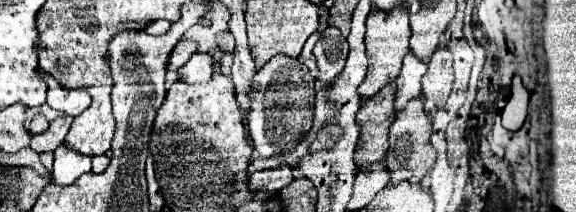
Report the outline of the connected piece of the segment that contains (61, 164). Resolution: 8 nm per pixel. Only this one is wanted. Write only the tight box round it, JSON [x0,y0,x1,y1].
[53,144,92,184]

